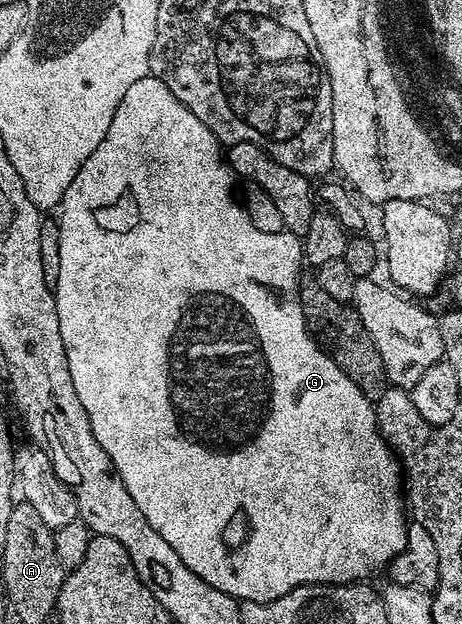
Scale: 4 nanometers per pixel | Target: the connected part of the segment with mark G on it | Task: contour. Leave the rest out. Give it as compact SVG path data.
M147 77L136 81L136 85L131 85L128 93L124 93L124 101L120 101L116 117L112 117L112 125L108 125L108 133L104 133L104 141L96 145L92 157L84 161L72 185L68 185L64 193L62 206L56 215L60 229L60 277L52 284L52 290L56 313L60 317L60 337L64 337L64 353L68 357L68 373L72 373L72 385L76 385L76 397L80 397L80 405L84 405L84 413L88 413L88 421L92 425L96 441L102 446L104 453L108 453L115 473L120 477L120 481L124 481L128 493L132 493L132 501L140 505L140 513L148 517L148 525L152 525L152 529L156 529L156 533L160 533L160 537L164 537L164 541L168 541L168 545L176 549L180 561L184 561L184 565L192 569L196 577L208 581L212 589L220 589L220 593L228 593L232 598L247 603L271 603L276 601L276 597L284 597L284 593L309 583L337 585L369 580L373 571L378 571L381 567L383 570L402 551L406 544L408 515L404 510L404 479L400 474L399 460L378 431L377 418L374 416L375 404L358 388L356 381L352 381L352 377L344 373L344 369L340 369L340 365L330 360L330 356L318 346L317 339L306 328L298 296L298 270L304 267L302 239L285 229L280 233L260 233L260 229L252 225L245 206L236 198L236 191L234 195L233 189L230 188L230 179L232 180L232 172L224 158L223 148L208 129L208 125L204 125L204 121L200 121L200 117L196 117L192 109L176 101L168 85L164 85L159 79Z

